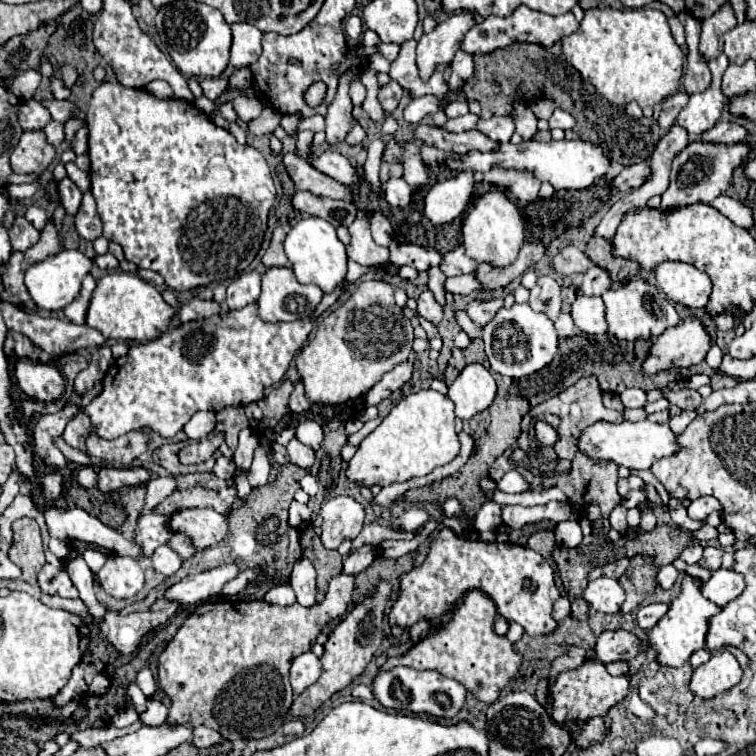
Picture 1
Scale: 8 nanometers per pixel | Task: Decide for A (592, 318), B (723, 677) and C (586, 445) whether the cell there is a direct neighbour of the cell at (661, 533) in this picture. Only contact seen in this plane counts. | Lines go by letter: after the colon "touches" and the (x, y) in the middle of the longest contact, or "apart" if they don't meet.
A: apart
B: apart
C: apart

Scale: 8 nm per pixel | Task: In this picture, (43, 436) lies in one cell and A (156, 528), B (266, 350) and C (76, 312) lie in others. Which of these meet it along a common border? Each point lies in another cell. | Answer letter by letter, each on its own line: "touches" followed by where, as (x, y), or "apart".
A: apart
B: touches (96, 395)
C: apart

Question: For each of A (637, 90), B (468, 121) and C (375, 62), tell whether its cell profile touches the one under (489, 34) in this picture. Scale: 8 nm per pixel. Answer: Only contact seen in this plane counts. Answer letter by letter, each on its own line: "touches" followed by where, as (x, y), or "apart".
A: touches (570, 33)
B: apart
C: apart

